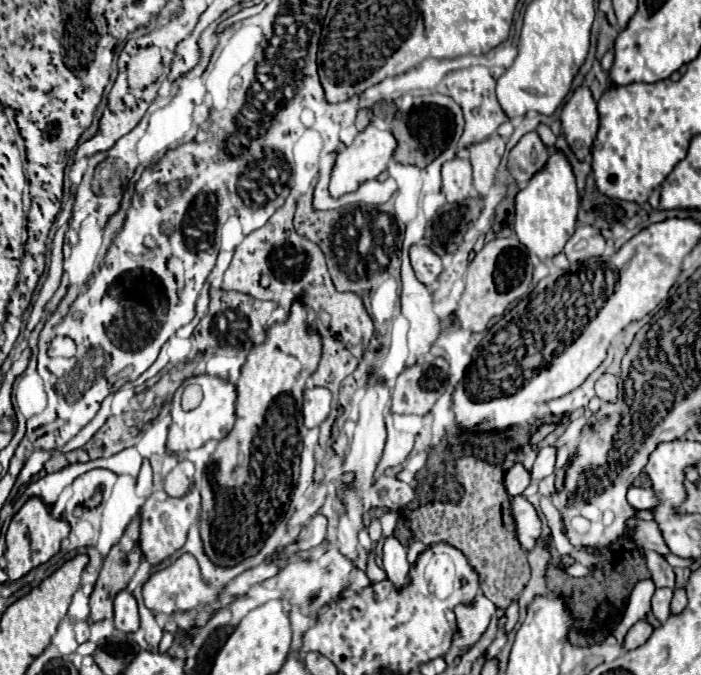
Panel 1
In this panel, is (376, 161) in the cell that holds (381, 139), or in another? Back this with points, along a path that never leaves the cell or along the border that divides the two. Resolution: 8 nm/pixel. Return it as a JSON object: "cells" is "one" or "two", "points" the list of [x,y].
{"cells":"one","points":[[379,150]]}

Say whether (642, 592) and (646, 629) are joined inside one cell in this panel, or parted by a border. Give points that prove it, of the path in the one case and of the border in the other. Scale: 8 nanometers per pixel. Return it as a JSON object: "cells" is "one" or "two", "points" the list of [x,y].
{"cells":"two","points":[[621,645],[623,644],[624,638],[626,637],[628,630],[630,630],[630,628],[634,624],[636,624],[636,622],[645,619]]}

